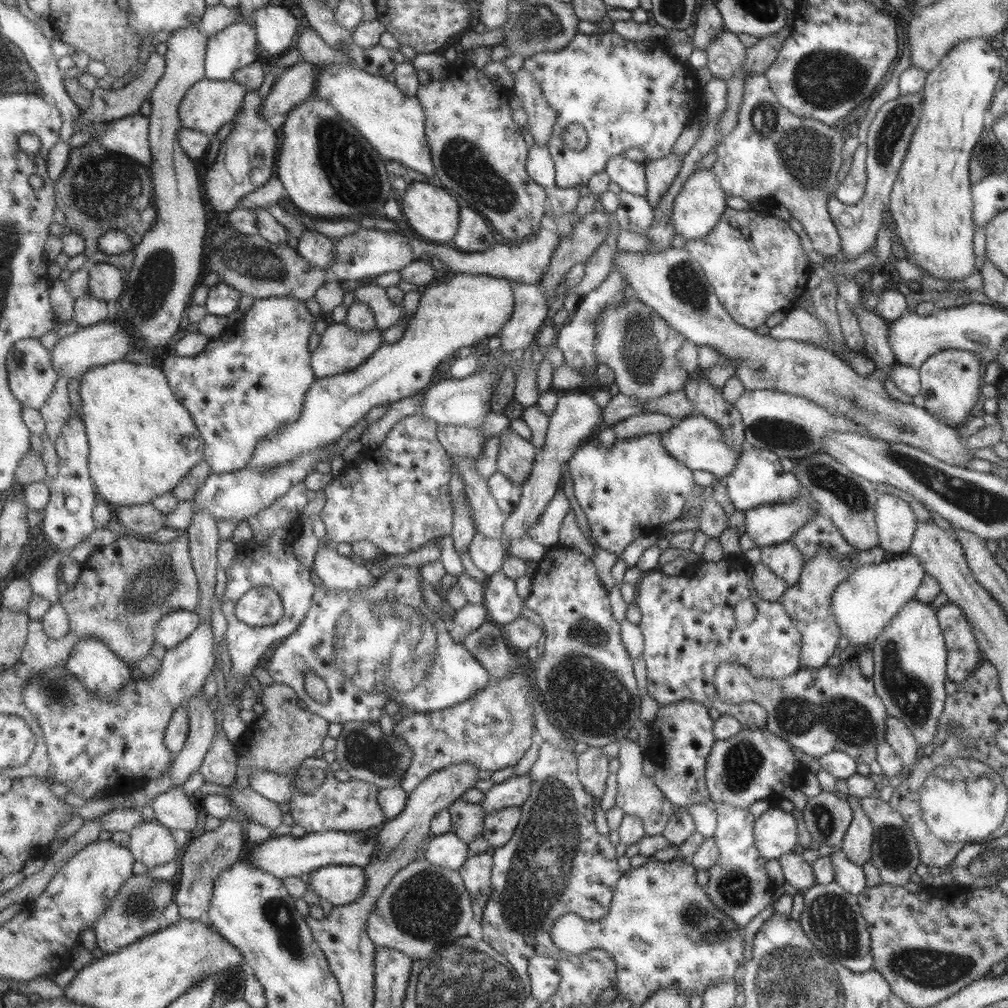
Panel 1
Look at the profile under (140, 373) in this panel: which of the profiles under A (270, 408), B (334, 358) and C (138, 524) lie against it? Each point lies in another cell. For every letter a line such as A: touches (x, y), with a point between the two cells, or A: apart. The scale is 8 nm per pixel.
A: touches (185, 409)
B: apart
C: touches (133, 505)

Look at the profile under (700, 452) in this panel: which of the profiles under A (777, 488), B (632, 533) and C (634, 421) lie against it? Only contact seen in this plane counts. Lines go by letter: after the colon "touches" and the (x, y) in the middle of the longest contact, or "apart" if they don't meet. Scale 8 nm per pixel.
A: touches (734, 465)
B: touches (672, 455)
C: touches (669, 428)

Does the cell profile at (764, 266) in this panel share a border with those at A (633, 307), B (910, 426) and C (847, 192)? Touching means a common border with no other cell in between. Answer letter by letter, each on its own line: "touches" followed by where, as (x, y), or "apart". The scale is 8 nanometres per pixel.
A: apart
B: touches (714, 292)
C: apart

